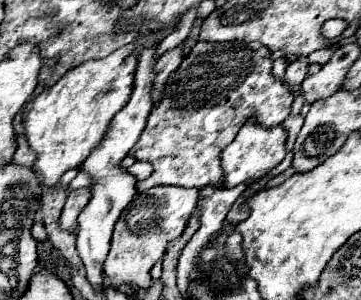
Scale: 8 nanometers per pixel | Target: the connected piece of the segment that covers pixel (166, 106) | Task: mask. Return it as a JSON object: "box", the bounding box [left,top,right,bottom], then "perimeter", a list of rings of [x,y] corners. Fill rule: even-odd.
{"box":[128,41,294,191],"perimeter":[[[244,41],[196,43],[196,47],[184,57],[182,65],[168,79],[164,99],[152,109],[146,129],[128,153],[138,161],[150,161],[154,165],[154,173],[148,179],[138,181],[138,191],[146,191],[156,185],[178,185],[196,189],[204,185],[218,185],[220,153],[226,145],[234,141],[240,127],[248,119],[254,119],[262,127],[282,125],[292,111],[292,101],[294,93],[284,85],[284,81],[272,75],[270,51],[264,45]]]}

